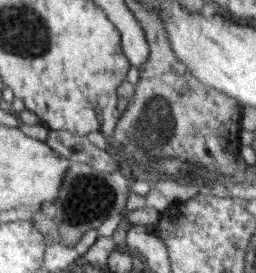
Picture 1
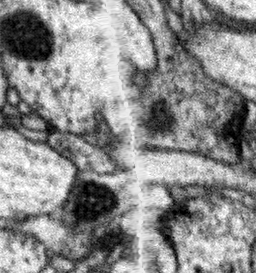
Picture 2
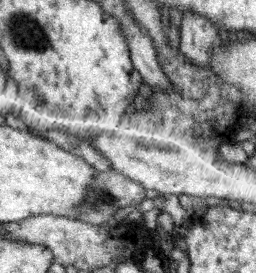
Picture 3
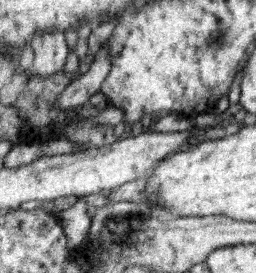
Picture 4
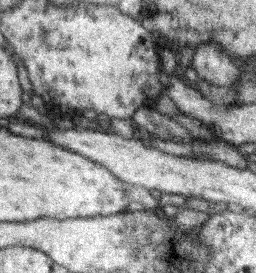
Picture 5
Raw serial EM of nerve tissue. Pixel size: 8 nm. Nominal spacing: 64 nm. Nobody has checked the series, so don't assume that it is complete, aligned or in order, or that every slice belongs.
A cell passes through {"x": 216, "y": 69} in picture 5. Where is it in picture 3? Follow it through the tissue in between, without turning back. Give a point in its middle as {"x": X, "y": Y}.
{"x": 198, "y": 37}

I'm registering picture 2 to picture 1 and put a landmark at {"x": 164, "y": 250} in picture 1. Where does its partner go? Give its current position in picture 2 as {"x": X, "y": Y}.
{"x": 163, "y": 247}

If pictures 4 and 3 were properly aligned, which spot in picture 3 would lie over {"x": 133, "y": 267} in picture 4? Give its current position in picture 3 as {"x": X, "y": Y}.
{"x": 127, "y": 269}

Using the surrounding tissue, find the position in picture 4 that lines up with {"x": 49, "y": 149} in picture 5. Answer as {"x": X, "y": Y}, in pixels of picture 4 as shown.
{"x": 206, "y": 149}

